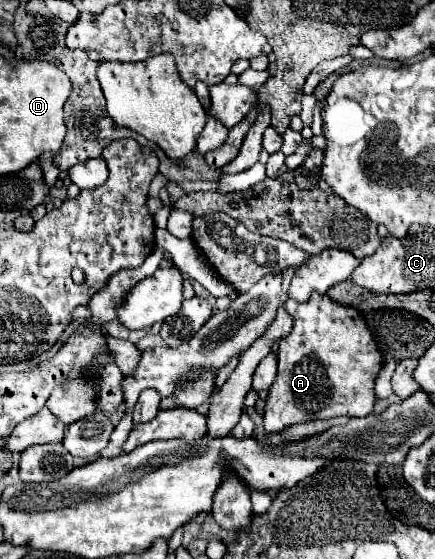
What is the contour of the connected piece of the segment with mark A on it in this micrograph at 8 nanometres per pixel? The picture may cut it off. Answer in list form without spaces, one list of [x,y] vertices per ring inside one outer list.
[[[313,293],[307,303],[297,303],[289,299],[285,303],[285,309],[289,309],[289,315],[293,317],[293,329],[289,331],[289,337],[281,337],[279,341],[279,371],[275,383],[269,387],[267,403],[263,409],[265,435],[281,433],[285,427],[297,423],[319,419],[327,421],[335,417],[367,417],[369,413],[373,413],[373,383],[383,365],[383,359],[373,341],[373,335],[363,321],[363,315],[357,313],[357,309],[339,305],[337,301],[321,293]]]

